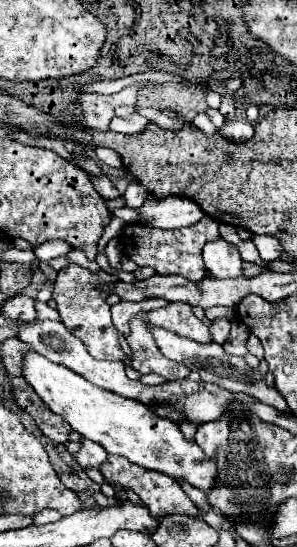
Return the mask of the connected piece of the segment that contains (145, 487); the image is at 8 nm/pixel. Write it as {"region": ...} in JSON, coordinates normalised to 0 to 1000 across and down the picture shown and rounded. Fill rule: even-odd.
{"region":[[[360,834],[354,848],[340,848],[333,863],[347,867],[354,881],[401,888],[401,892],[448,896],[475,910],[475,918],[495,921],[495,929],[515,936],[515,943],[529,943],[529,940],[596,940],[596,936],[616,936],[630,943],[663,943],[663,925],[616,899],[603,881],[582,878],[576,870],[556,870],[542,863],[515,863],[515,859],[488,859],[461,848],[441,848],[434,841],[421,841],[407,834]]]}

